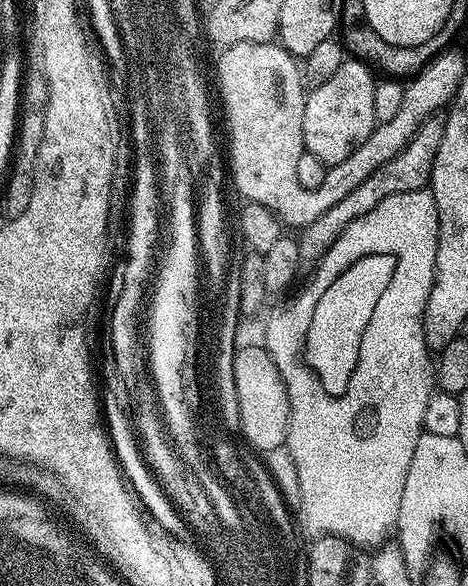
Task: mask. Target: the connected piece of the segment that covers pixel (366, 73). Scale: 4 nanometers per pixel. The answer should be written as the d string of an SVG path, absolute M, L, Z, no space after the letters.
M359 58L344 59L341 70L329 82L314 85L307 92L303 119L303 147L309 154L317 154L328 166L349 158L376 128L373 114L373 90L376 77L371 77L368 65Z

